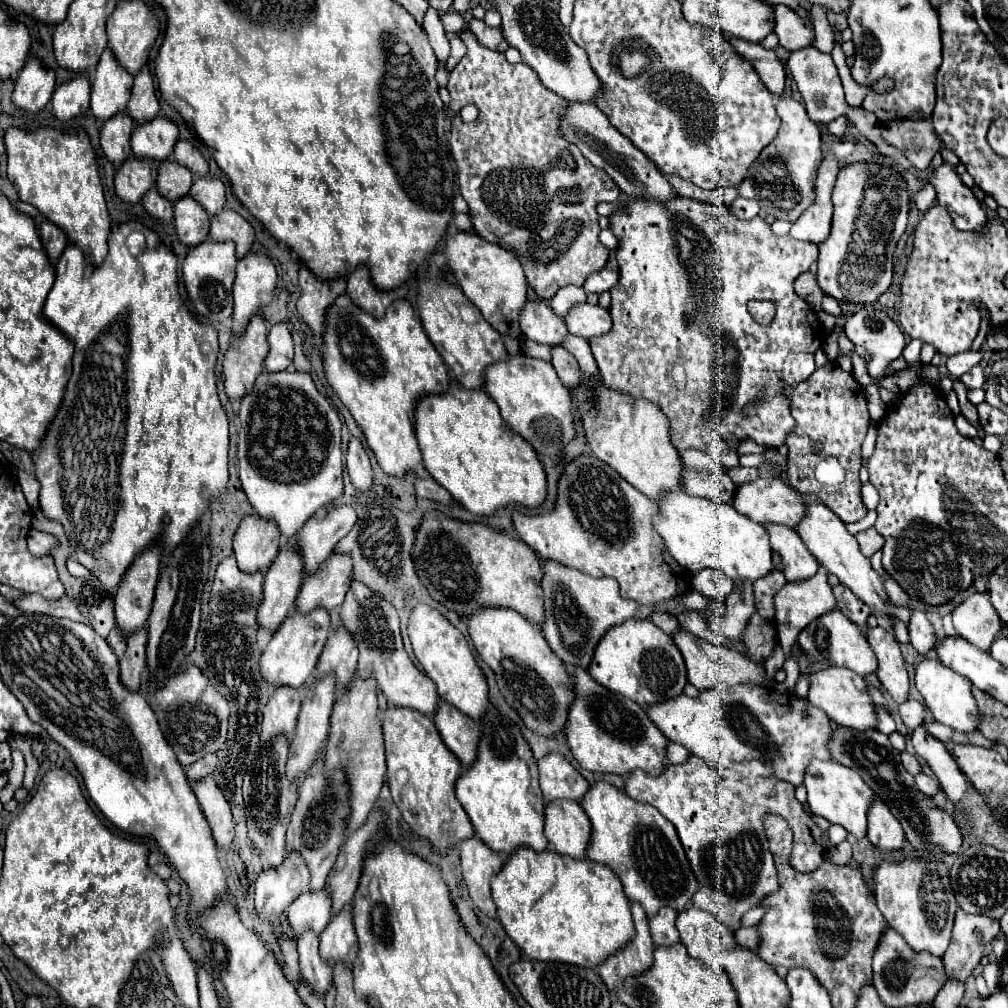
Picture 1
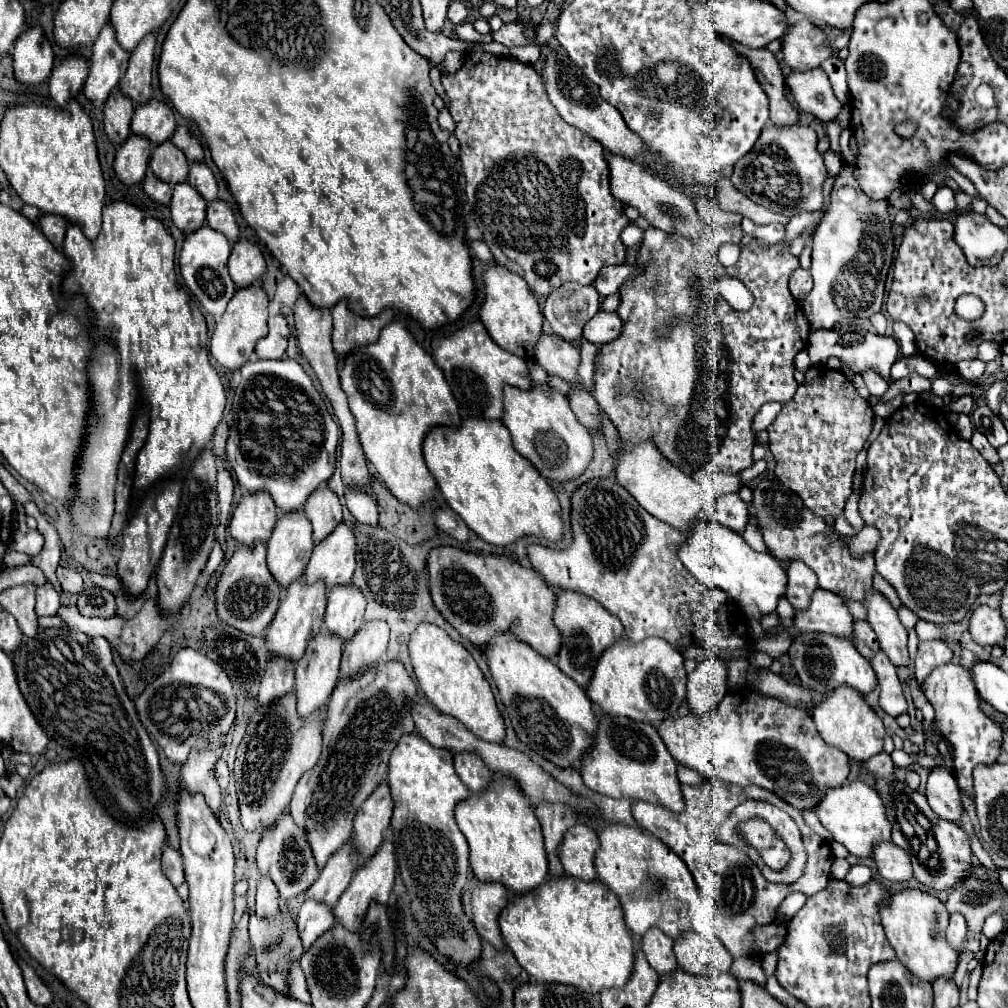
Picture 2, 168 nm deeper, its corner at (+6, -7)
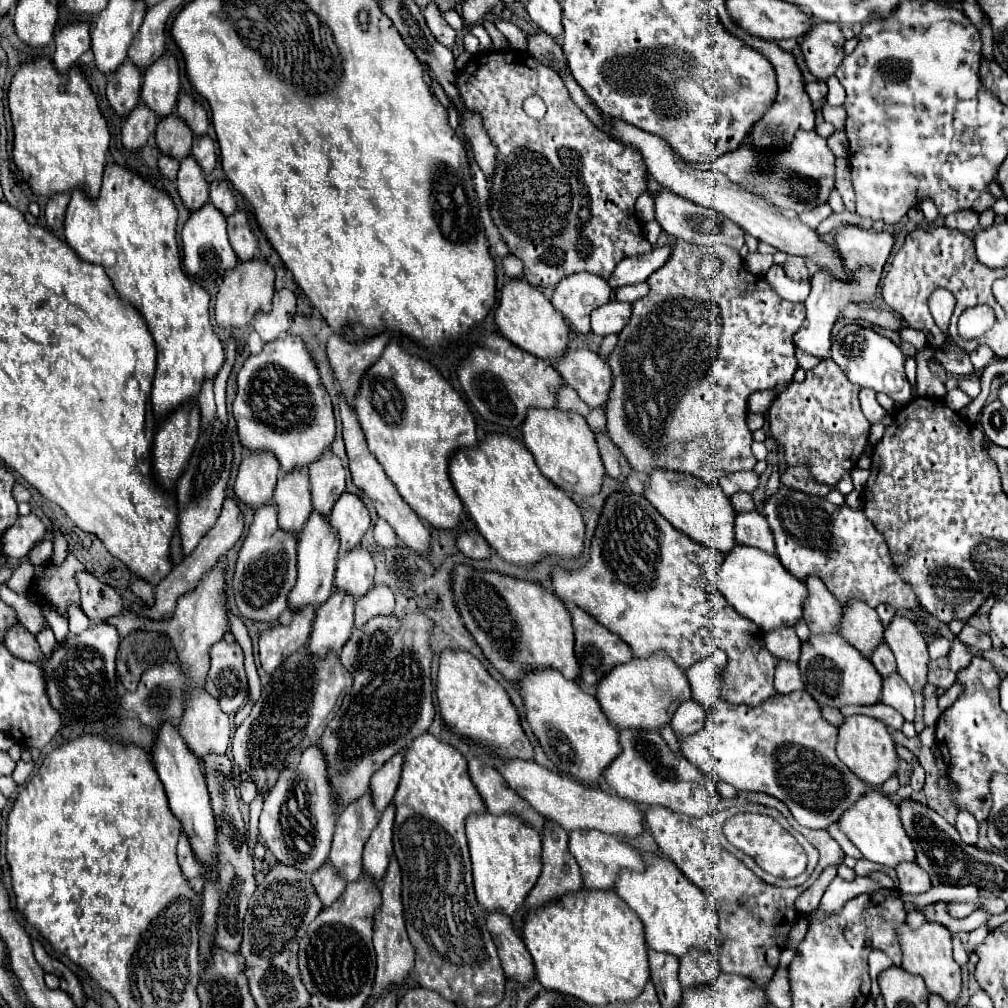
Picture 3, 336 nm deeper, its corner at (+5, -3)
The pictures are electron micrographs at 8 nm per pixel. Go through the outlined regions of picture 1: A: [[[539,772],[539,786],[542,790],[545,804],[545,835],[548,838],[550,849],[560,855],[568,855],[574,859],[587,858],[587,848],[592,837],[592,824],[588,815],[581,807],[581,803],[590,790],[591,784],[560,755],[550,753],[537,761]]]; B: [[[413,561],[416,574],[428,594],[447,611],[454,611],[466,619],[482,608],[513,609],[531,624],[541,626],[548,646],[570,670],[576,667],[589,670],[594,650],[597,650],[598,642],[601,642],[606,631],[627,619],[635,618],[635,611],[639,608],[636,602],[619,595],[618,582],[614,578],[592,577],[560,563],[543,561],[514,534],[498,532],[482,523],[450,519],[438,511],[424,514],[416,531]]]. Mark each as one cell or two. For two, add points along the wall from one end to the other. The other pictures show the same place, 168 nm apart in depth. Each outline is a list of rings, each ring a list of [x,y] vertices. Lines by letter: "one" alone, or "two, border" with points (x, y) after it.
A: two, border (580, 804), (574, 801), (559, 800), (545, 806)
B: two, border (543, 561), (540, 583), (544, 598), (544, 620), (541, 625)

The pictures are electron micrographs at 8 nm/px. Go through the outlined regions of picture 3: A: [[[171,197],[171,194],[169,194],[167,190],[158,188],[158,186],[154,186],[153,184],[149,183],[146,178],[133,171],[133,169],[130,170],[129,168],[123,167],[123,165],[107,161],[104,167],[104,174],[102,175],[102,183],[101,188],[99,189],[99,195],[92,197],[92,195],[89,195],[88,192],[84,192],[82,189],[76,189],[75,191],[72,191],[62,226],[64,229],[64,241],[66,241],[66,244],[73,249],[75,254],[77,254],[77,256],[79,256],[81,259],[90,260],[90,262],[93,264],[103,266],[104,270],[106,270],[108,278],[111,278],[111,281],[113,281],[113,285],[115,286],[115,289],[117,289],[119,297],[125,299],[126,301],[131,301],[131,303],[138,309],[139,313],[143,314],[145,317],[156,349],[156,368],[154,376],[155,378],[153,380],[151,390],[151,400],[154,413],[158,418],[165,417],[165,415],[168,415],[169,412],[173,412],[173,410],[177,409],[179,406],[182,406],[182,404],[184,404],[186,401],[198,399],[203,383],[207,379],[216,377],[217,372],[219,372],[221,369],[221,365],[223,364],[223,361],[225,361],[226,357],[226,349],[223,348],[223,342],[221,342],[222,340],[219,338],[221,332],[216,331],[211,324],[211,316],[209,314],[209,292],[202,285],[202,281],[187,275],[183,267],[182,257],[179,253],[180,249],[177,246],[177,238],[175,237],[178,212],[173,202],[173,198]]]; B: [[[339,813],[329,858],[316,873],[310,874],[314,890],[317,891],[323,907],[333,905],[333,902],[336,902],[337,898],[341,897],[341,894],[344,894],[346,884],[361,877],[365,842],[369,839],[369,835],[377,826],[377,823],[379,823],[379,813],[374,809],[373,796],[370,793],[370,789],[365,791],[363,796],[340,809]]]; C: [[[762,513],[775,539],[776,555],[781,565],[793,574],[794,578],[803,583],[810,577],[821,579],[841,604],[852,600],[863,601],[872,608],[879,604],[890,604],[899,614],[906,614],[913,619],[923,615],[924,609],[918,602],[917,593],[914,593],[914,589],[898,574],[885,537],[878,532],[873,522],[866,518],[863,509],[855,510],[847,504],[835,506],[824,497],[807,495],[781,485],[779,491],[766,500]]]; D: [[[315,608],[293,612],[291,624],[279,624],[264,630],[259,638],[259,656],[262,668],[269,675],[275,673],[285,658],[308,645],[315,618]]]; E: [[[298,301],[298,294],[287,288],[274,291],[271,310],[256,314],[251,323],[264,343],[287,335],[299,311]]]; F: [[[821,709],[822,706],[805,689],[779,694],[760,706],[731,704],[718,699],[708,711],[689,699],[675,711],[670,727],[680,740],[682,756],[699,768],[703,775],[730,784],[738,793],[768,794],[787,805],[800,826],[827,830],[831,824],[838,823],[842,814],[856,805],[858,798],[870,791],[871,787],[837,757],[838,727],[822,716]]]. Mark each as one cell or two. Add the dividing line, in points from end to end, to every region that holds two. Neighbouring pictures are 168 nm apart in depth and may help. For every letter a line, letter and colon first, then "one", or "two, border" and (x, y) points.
A: one
B: two, border (328, 858), (334, 870), (347, 882)
C: one
D: one
E: one
F: two, border (706, 711), (700, 728), (694, 733), (679, 739)

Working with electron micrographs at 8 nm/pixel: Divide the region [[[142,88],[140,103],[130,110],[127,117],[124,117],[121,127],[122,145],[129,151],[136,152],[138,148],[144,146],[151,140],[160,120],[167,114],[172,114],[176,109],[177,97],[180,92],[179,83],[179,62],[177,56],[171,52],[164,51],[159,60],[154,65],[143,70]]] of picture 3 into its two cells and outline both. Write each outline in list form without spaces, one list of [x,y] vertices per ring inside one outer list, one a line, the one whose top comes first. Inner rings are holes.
[[[164,51],[154,65],[143,70],[140,101],[157,117],[163,118],[176,109],[177,97],[180,92],[179,62],[177,56]]]
[[[140,101],[123,120],[123,127],[121,127],[122,145],[129,151],[136,152],[156,133],[160,117],[157,117],[154,110],[150,110],[149,106]]]

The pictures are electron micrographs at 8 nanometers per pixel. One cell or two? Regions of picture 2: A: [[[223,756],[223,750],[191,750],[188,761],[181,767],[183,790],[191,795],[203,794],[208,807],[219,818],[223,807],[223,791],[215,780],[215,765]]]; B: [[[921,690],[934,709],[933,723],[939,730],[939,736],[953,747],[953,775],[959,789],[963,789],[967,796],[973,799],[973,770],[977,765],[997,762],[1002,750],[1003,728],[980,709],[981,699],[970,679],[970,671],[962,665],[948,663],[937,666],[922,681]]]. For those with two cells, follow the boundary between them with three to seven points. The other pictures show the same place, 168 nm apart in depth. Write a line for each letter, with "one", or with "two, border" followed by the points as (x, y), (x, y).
A: one
B: one

